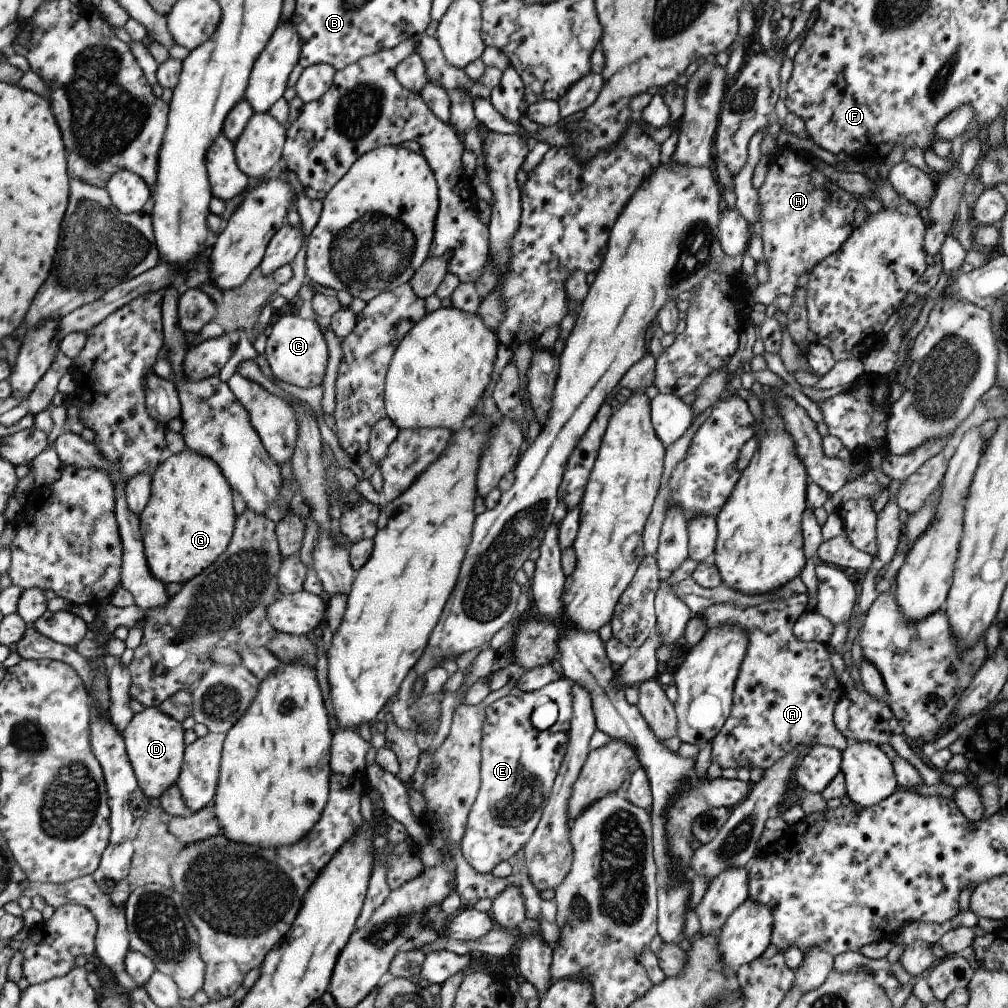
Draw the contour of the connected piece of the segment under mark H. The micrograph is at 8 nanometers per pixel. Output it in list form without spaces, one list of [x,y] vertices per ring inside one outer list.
[[[784,146],[769,157],[766,180],[757,192],[762,207],[761,240],[770,278],[752,293],[755,303],[766,307],[777,297],[792,296],[802,274],[840,250],[854,230],[854,212],[859,202],[856,195],[842,190],[816,170],[812,164],[816,157],[809,150]]]

